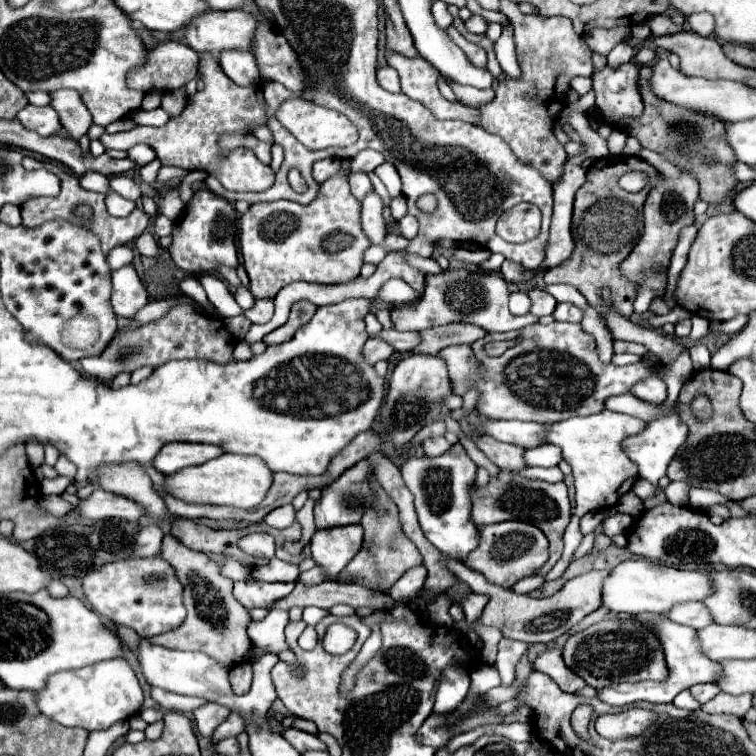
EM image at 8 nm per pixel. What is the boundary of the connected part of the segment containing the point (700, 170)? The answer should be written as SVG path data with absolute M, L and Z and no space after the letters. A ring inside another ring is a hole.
M644 65L640 69L640 91L644 99L644 115L630 119L628 129L634 133L634 137L642 143L644 149L666 153L666 157L680 167L682 171L692 173L700 183L700 199L706 203L720 203L734 187L738 185L738 179L732 173L732 167L738 163L734 151L730 151L730 145L726 143L726 131L724 121L714 119L710 115L698 115L686 109L680 109L674 103L666 103L664 99L658 99L650 91L650 67Z

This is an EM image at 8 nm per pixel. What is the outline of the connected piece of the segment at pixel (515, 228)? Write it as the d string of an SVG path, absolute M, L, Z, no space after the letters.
M522 202L500 215L496 233L510 243L523 243L535 238L541 227L541 213L531 203Z

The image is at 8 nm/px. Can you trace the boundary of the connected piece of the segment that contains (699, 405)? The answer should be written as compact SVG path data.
M696 397L694 401L692 401L692 409L694 409L694 413L700 417L700 419L706 419L708 415L710 415L710 401L708 401L708 397Z

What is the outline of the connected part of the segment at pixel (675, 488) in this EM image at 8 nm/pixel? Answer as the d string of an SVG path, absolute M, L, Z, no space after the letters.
M670 483L666 491L666 497L670 503L676 503L676 505L686 505L688 503L688 491L690 491L690 483Z

